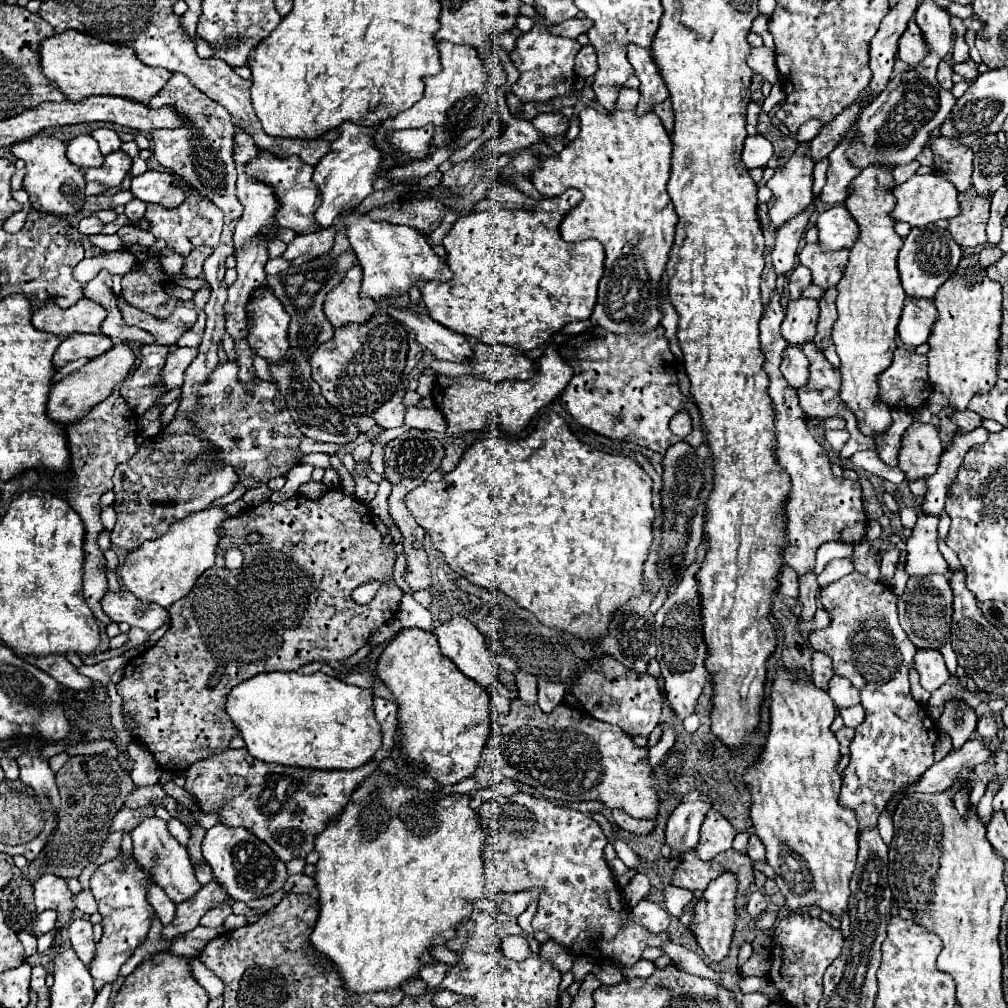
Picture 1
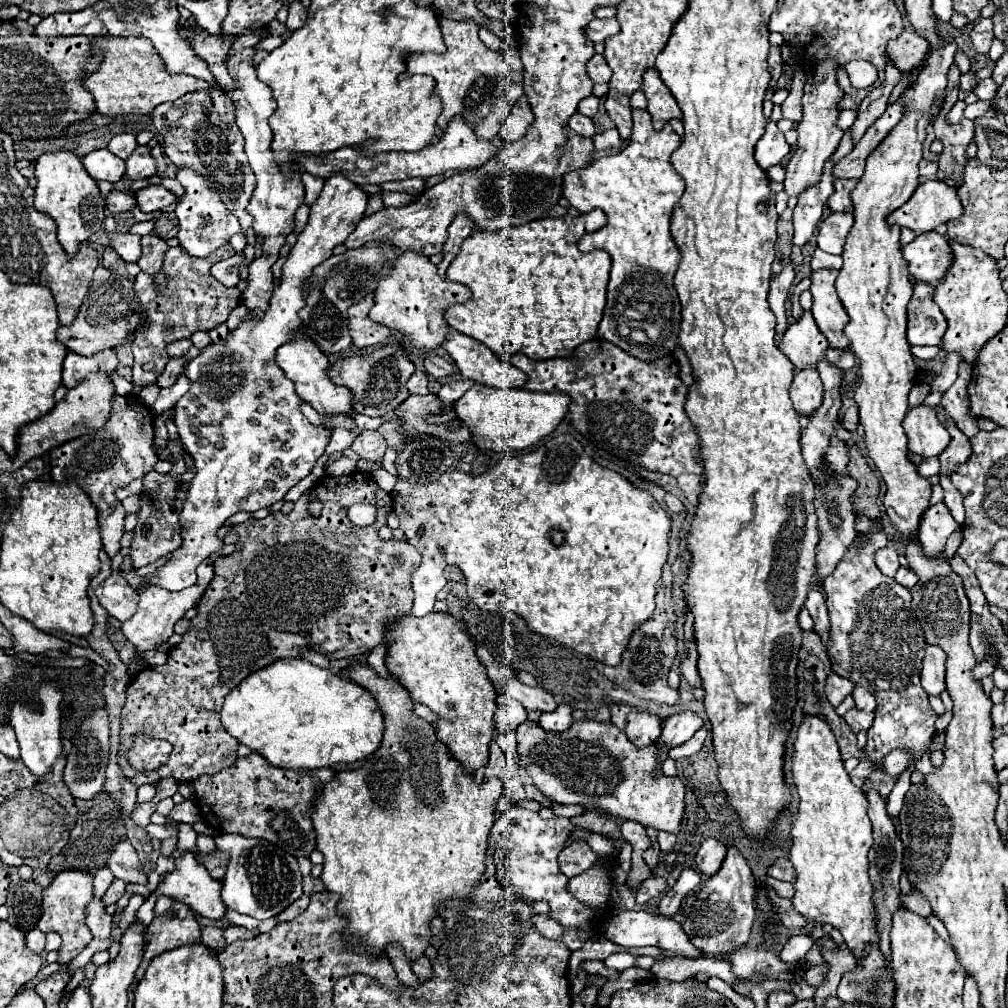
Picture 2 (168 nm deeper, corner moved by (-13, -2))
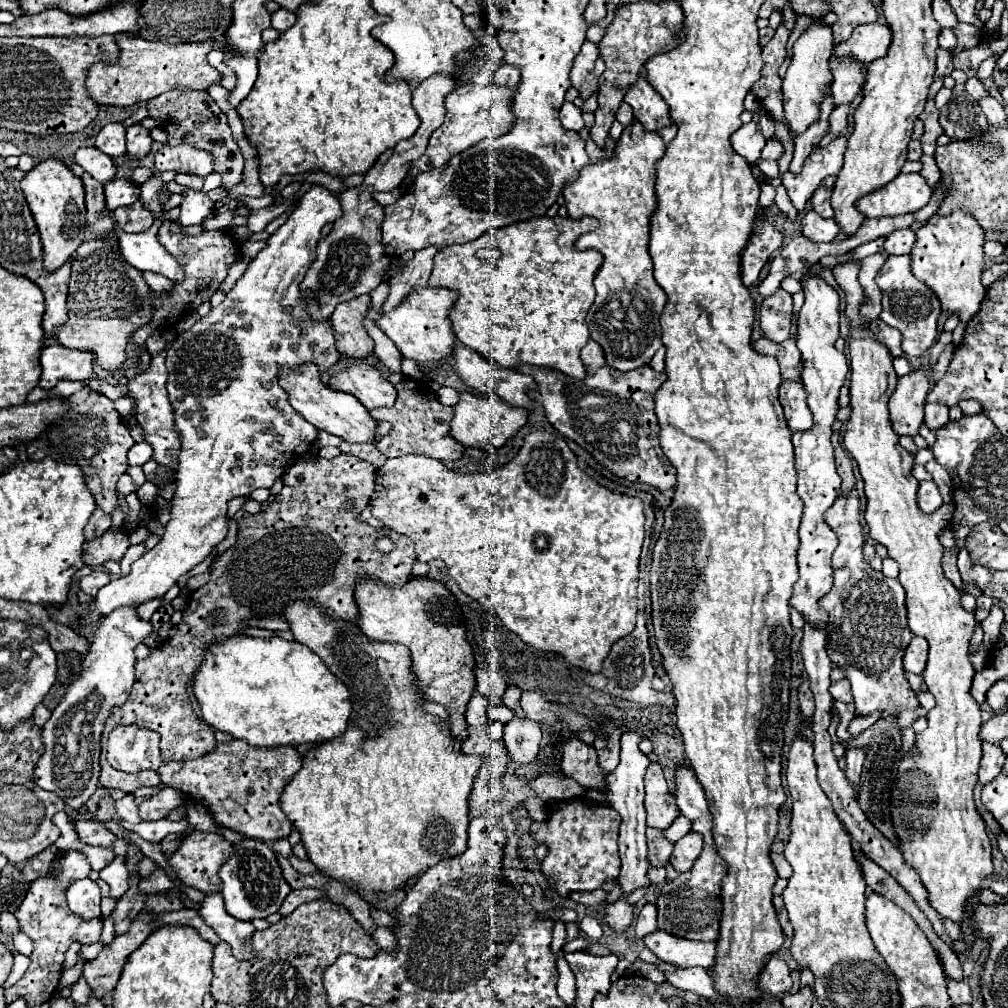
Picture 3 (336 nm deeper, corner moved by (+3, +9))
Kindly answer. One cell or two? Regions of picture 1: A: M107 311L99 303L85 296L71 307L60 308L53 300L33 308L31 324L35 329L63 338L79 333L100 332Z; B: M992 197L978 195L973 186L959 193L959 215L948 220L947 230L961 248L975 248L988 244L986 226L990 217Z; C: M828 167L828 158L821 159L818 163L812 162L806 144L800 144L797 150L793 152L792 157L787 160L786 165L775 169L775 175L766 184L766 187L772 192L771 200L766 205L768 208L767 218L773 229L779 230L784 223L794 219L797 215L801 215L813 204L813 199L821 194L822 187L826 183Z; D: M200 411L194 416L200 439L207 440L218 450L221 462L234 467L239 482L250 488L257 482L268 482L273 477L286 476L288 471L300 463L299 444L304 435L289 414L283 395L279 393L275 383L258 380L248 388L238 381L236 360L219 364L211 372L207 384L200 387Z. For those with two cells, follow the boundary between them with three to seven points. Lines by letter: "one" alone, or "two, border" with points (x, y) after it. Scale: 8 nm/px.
A: one
B: one
C: two, border (815, 163), (811, 173), (812, 182), (810, 186), (814, 197)
D: one

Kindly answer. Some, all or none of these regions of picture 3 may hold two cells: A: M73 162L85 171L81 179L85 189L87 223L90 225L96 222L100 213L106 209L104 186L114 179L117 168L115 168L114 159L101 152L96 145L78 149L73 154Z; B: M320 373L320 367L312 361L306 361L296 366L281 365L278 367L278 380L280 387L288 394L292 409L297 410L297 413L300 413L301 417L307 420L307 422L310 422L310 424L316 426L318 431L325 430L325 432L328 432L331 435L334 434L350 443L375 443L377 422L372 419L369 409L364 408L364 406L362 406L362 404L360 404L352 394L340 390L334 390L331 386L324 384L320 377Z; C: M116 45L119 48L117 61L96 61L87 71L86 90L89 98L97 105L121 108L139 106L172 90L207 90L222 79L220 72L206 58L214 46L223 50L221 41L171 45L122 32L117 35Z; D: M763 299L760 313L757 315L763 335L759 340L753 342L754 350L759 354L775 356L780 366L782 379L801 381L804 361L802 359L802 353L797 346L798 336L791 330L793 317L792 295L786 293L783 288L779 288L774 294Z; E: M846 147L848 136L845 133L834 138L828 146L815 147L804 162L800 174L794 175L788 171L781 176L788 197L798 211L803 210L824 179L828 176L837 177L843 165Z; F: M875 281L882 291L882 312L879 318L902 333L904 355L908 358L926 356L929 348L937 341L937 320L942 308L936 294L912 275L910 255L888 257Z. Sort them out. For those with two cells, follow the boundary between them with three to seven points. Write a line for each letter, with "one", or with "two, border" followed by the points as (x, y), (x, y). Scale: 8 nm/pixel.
A: two, border (85, 172), (95, 179), (104, 184)
B: one
C: one
D: two, border (793, 333), (781, 341), (773, 341), (766, 335), (763, 335)
E: one
F: one

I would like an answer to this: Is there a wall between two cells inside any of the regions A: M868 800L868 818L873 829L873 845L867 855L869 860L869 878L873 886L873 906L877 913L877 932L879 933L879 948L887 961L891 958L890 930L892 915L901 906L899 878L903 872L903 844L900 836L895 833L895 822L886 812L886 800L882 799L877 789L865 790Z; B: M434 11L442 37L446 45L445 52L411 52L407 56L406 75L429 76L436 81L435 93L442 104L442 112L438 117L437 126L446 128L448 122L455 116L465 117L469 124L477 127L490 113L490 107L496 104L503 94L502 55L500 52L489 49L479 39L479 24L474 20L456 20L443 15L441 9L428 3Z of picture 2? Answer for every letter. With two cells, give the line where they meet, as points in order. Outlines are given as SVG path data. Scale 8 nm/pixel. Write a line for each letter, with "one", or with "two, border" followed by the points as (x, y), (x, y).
A: one
B: one

